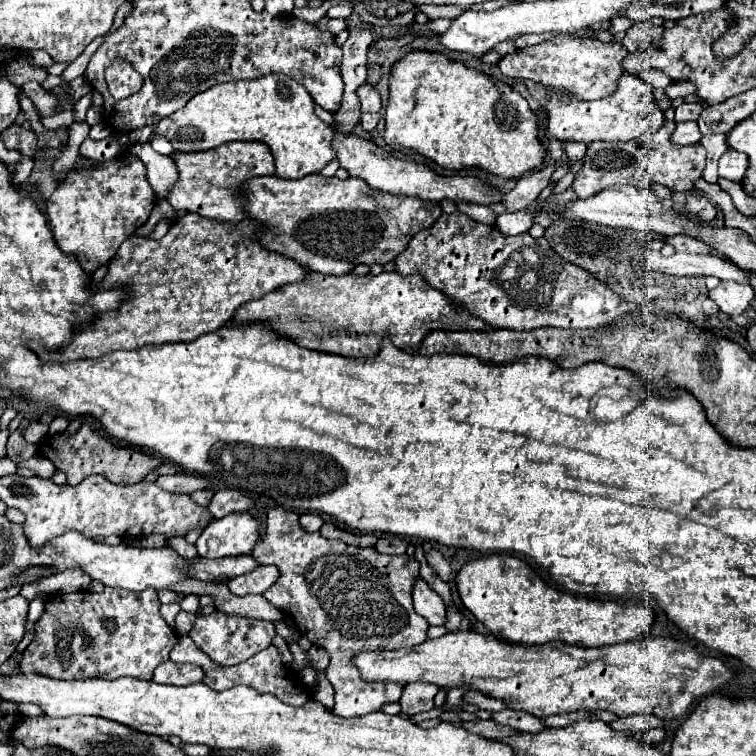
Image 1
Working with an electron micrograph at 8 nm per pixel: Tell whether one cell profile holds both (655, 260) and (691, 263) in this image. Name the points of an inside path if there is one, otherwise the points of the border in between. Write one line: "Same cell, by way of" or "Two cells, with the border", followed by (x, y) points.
Same cell, by way of (674, 263)

